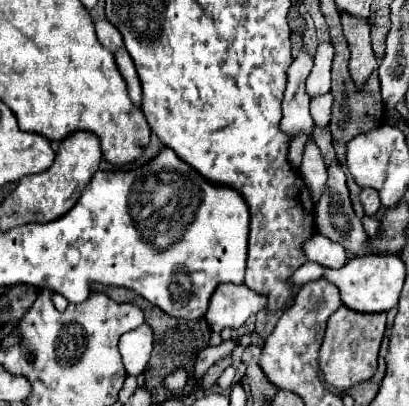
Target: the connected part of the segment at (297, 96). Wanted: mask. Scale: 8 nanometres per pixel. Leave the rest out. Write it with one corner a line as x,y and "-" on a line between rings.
305,45
299,47
299,53
293,57
293,63
287,71
287,89
283,93
283,119
281,129
293,139
297,133
307,133
313,137
313,117
309,113
311,97
305,91
305,79
313,69
313,55

